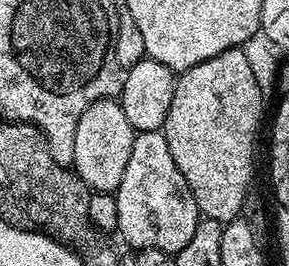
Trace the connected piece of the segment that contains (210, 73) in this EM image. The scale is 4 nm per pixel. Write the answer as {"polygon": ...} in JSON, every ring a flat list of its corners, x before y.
{"polygon":[[242,48,220,52,220,56,204,60,204,64,181,71,174,80,172,108,168,108,164,127,172,160,176,160,176,168,180,168,184,180,188,180,188,188,192,188,199,215,223,224,241,215,246,195,251,193,254,141,258,138,258,125,262,122,262,86,254,75,254,66,246,52]]}

